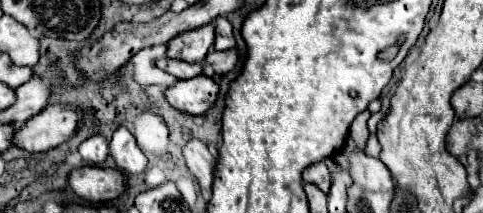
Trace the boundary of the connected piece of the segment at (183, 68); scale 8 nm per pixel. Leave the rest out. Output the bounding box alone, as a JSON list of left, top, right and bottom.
[155,57,201,79]

